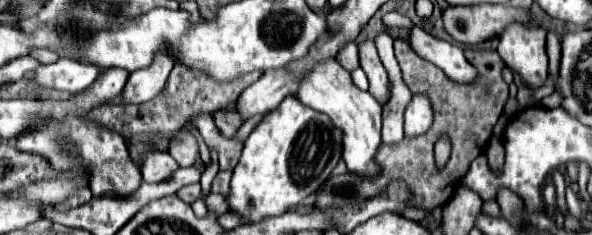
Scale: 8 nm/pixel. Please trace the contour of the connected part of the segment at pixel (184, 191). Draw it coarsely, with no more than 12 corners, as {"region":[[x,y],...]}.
{"region":[[200,183],[182,187],[178,195],[184,203],[202,197]]}

